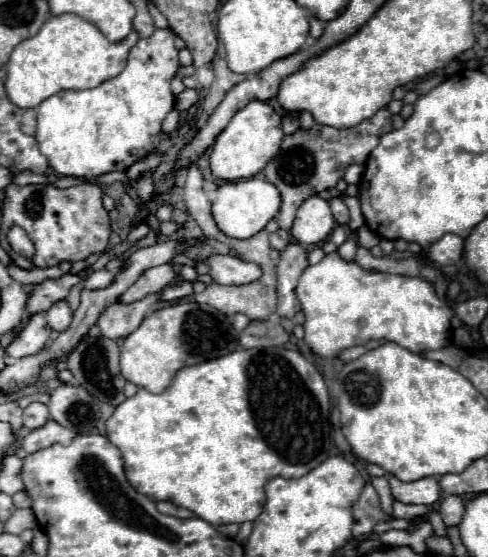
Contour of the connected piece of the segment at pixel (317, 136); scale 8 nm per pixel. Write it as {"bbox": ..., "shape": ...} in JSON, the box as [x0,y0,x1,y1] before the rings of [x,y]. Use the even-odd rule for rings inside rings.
{"bbox":[264,109,392,229],"shape":[[[380,109],[370,119],[362,121],[350,129],[334,129],[328,125],[314,125],[310,129],[298,129],[292,135],[286,135],[280,147],[280,153],[264,167],[264,177],[274,183],[282,195],[282,207],[276,217],[280,229],[290,229],[298,207],[312,195],[318,195],[324,189],[332,189],[338,179],[344,177],[344,171],[352,163],[366,163],[370,151],[378,145],[378,139],[392,131],[392,115],[388,109]]]}

